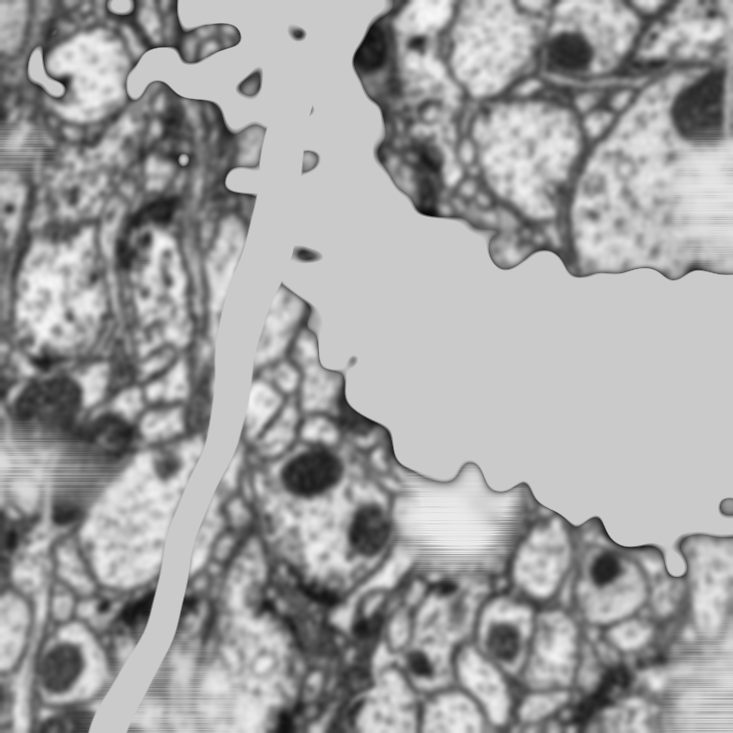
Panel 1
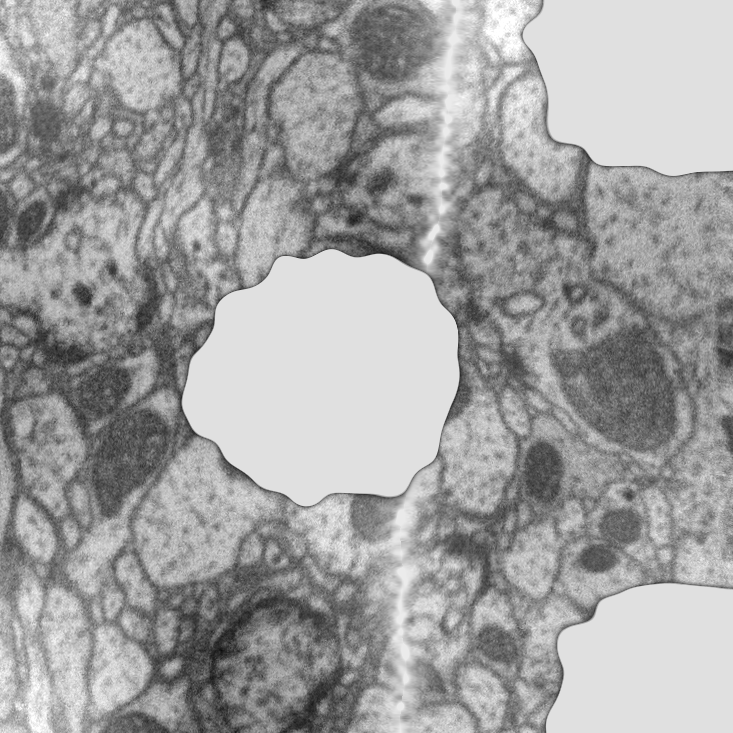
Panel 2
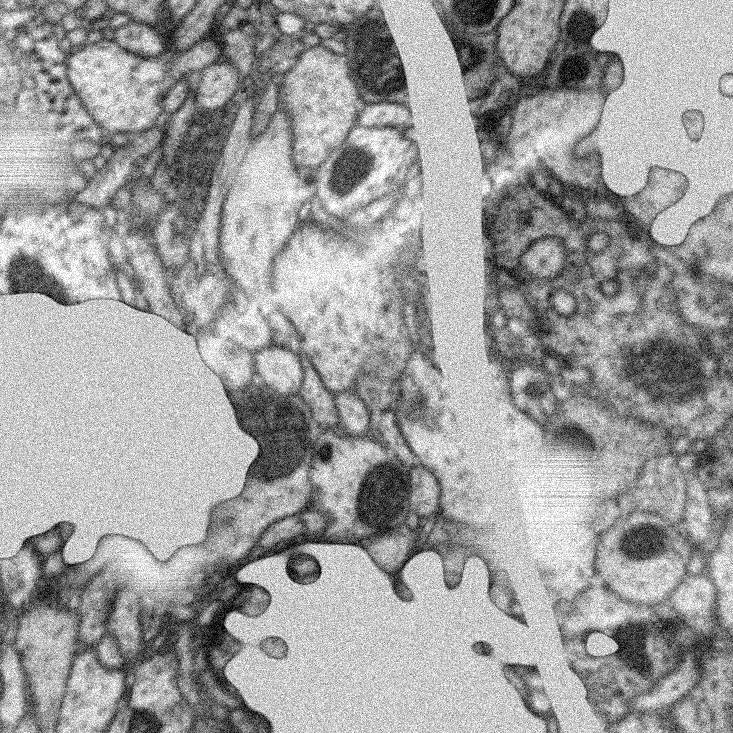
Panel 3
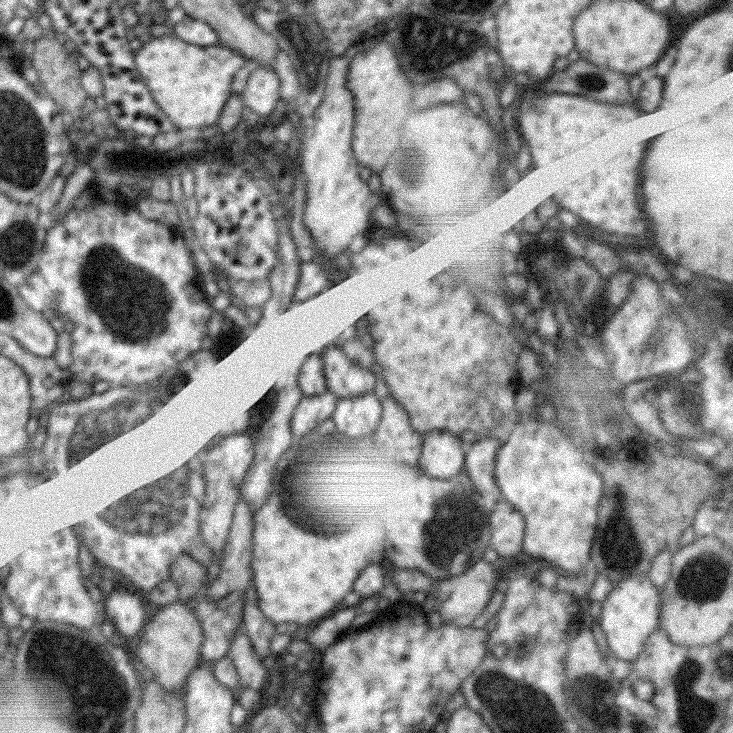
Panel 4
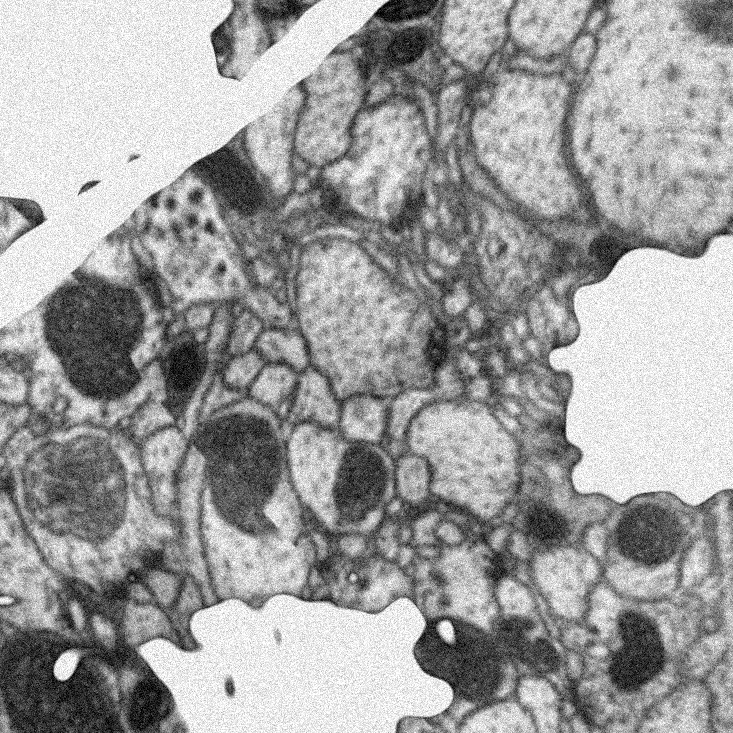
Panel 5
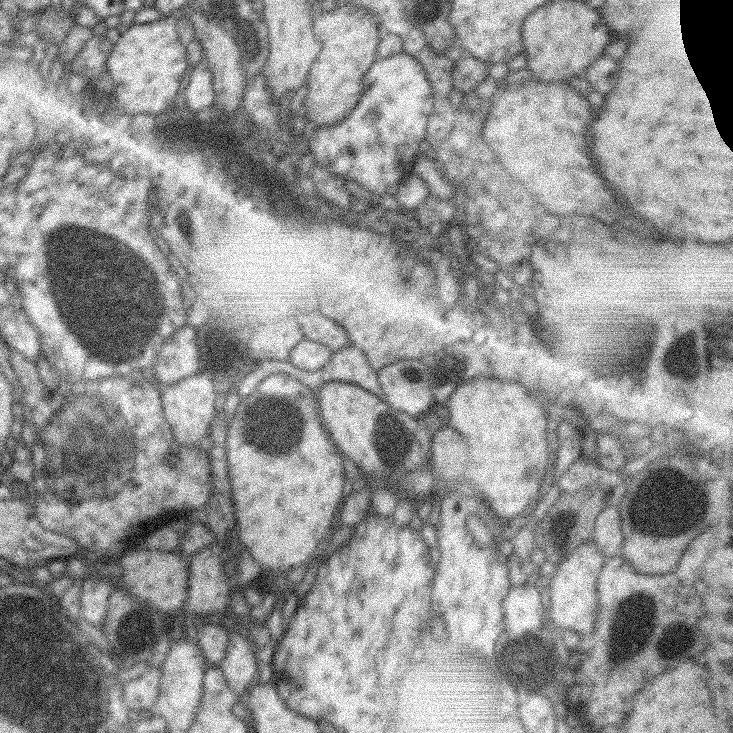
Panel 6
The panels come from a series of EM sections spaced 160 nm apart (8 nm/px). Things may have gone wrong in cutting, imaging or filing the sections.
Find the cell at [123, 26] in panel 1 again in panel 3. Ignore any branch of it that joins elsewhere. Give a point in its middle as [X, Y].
[147, 41]

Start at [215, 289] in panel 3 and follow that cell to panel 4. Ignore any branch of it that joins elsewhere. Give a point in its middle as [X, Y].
[313, 281]

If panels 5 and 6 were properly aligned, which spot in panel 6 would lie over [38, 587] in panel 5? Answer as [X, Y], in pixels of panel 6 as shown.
[24, 548]

